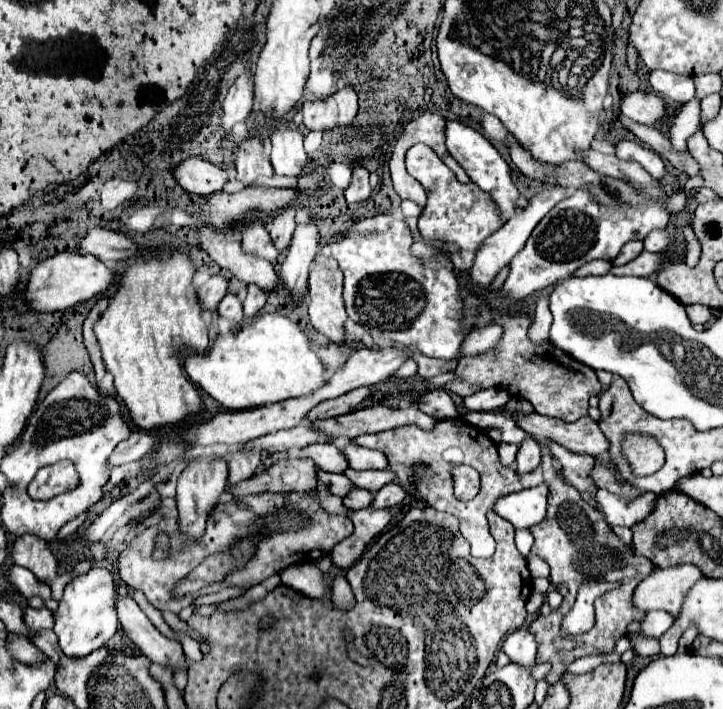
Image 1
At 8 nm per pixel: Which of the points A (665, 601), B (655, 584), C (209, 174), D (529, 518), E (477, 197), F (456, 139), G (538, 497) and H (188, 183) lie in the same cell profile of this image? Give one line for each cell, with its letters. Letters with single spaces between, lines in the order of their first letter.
A B
C H
D G
E
F

